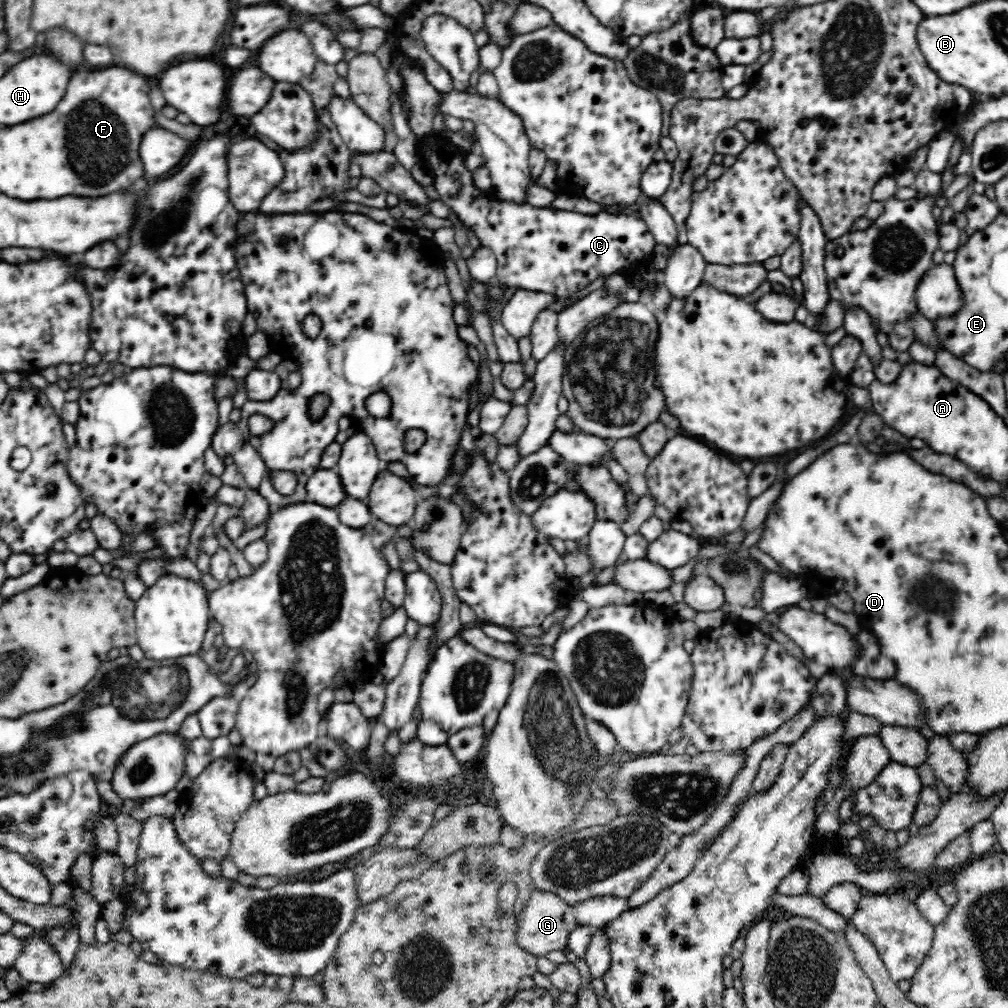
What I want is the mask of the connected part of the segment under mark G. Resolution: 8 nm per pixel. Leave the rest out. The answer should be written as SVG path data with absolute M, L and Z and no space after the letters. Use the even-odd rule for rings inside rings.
M538 889L532 892L522 912L516 914L516 920L518 947L537 957L545 957L552 950L562 951L567 946L567 938L578 926L571 904L552 892Z

